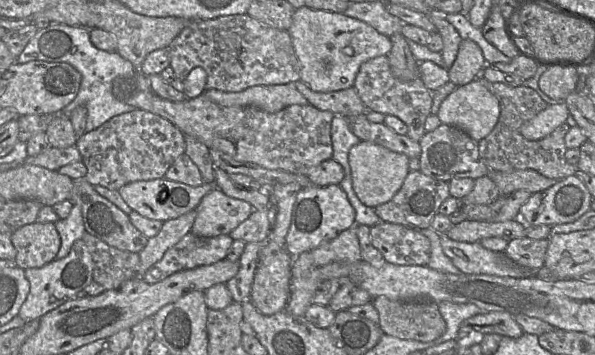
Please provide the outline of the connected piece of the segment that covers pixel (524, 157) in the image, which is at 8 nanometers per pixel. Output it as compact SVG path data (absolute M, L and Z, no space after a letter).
M482 76L476 79L495 95L500 105L500 116L495 128L478 142L480 158L489 170L512 172L531 169L556 180L576 174L577 167L565 158L565 136L571 128L566 122L539 140L528 140L520 133L524 122L534 118L549 105L534 89L524 85L511 87L499 82L490 82Z

